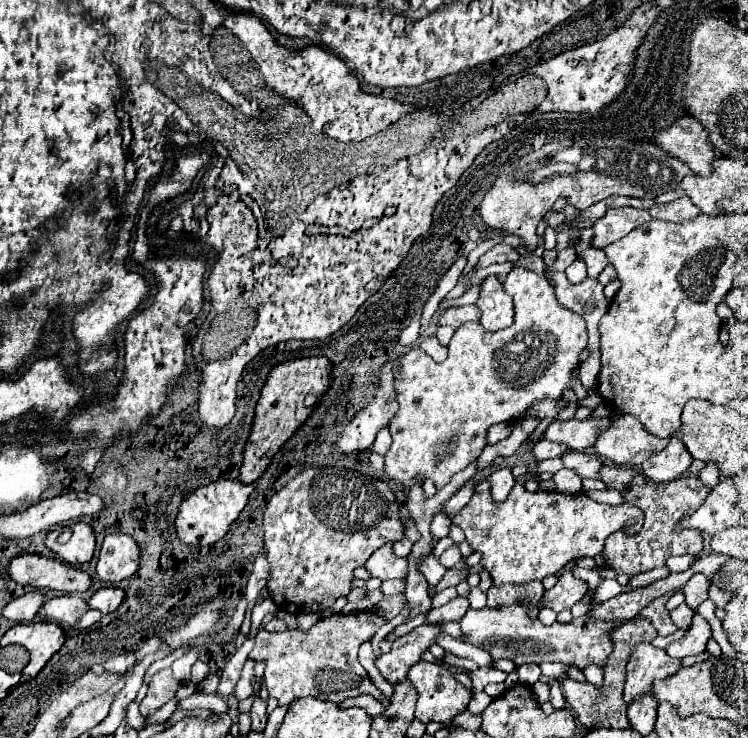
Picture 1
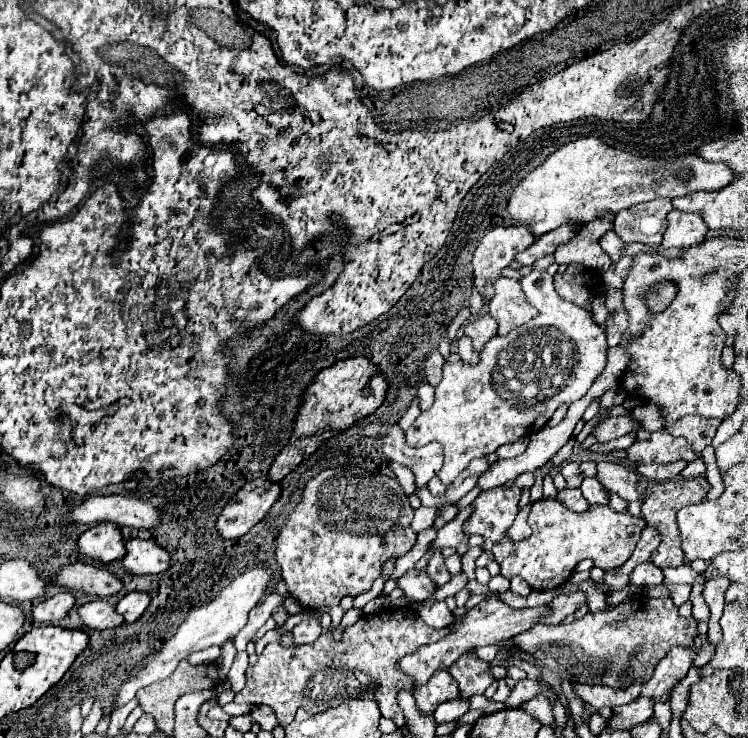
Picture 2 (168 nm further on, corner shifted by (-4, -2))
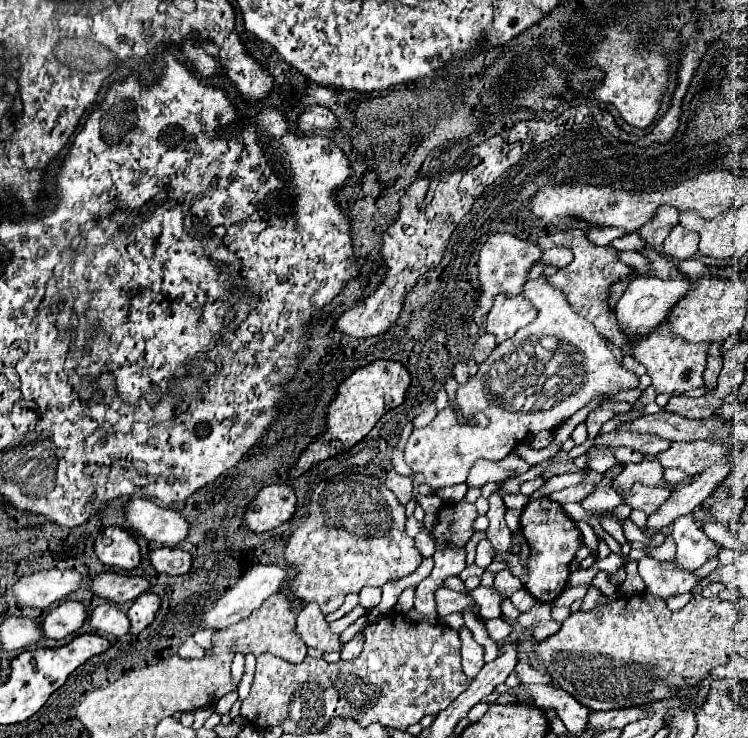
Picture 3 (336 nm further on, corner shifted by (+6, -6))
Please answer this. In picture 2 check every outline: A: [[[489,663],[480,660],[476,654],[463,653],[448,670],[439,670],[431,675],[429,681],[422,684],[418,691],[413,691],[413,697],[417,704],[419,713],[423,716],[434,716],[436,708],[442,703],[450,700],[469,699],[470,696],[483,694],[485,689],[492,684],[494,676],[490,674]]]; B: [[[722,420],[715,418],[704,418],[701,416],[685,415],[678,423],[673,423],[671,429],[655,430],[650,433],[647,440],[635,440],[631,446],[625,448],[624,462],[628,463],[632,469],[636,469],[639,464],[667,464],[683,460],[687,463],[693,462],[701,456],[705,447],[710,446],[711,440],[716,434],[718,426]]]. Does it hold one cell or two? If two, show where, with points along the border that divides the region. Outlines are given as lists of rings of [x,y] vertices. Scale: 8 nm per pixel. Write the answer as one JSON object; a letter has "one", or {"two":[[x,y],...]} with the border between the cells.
{"A":{"two":[[448,670],[448,673],[458,684],[461,698]]},"B":{"two":[[667,431],[672,435],[681,436],[697,456]]}}

